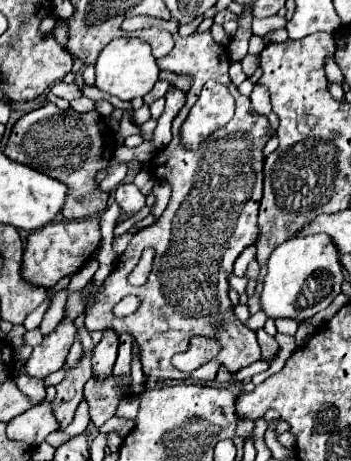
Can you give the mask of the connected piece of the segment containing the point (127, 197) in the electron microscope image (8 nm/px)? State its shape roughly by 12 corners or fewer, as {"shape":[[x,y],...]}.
{"shape":[[134,183],[116,189],[118,221],[136,215],[146,197]]}

